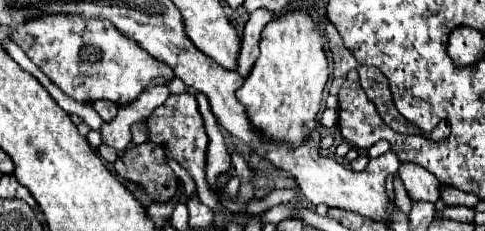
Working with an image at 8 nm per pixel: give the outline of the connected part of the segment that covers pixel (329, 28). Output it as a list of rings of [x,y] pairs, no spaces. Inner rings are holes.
[[[331,21],[325,23],[325,35],[327,35],[327,43],[329,43],[329,51],[333,55],[333,81],[331,81],[331,87],[329,87],[329,93],[331,95],[337,95],[347,73],[351,69],[357,67],[357,61],[355,57],[345,49],[337,29],[331,25]]]

